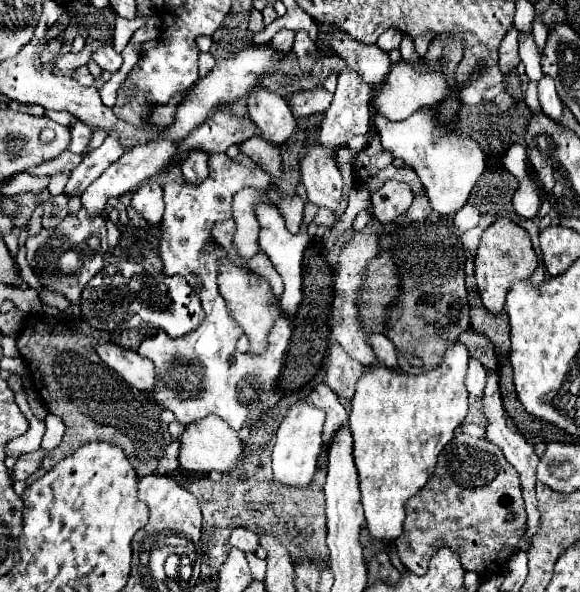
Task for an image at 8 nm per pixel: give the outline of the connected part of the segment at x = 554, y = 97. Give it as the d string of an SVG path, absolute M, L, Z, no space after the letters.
M546 75L538 81L538 101L540 101L542 111L544 111L550 119L560 121L560 117L562 117L562 109L564 109L564 103L558 99L558 93L556 93L556 87L554 87L554 81L548 79Z

